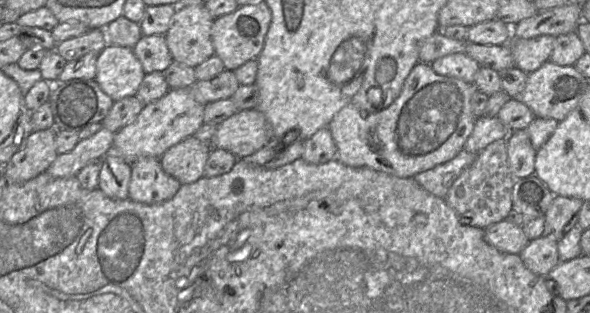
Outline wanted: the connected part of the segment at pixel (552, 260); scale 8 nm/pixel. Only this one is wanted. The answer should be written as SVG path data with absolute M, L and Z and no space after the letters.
M545 235L529 240L519 253L524 265L533 273L546 277L560 262L557 242Z

